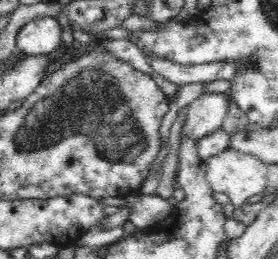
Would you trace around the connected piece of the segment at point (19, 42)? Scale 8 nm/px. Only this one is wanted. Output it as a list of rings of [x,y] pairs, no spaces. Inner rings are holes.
[[[56,17],[29,20],[16,37],[17,52],[27,55],[49,54],[59,47],[62,27]]]

